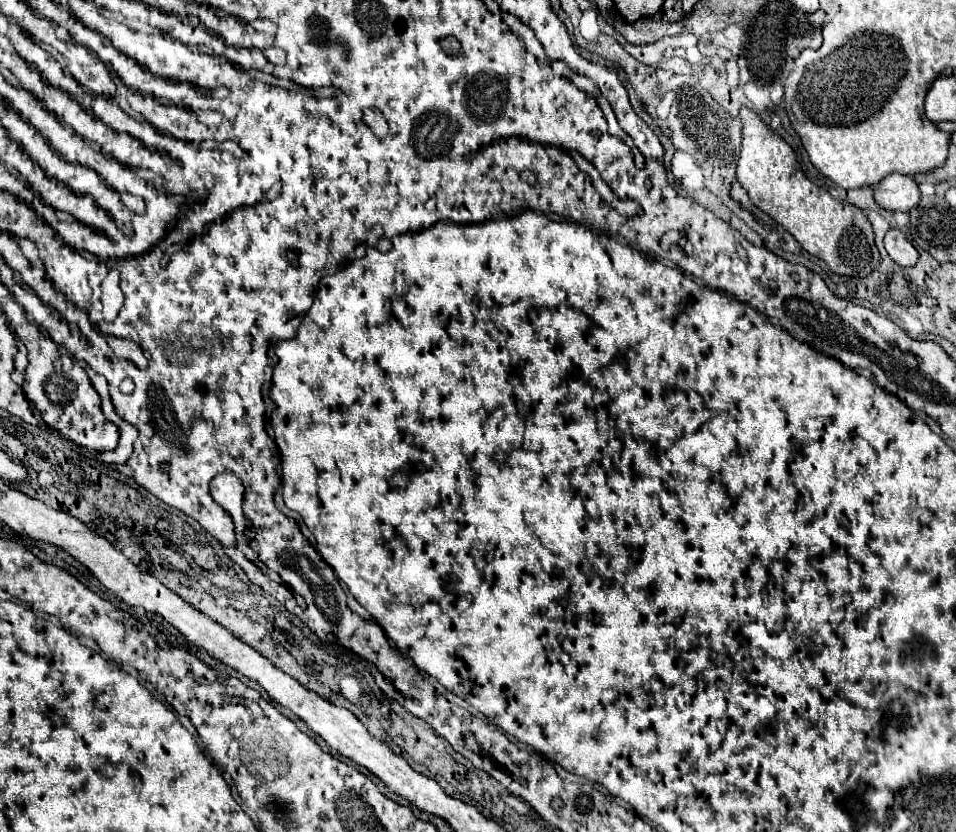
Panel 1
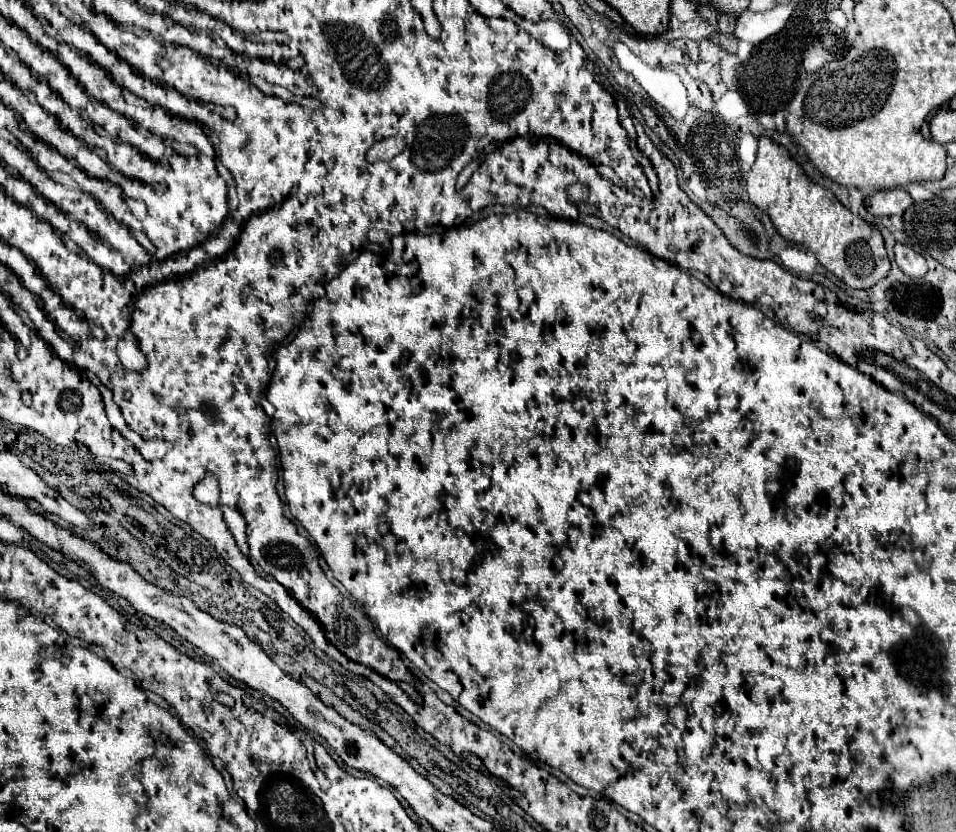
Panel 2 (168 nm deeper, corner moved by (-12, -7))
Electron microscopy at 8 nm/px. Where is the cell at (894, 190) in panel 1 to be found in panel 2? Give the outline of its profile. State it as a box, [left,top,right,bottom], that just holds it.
[865,187,913,217]

